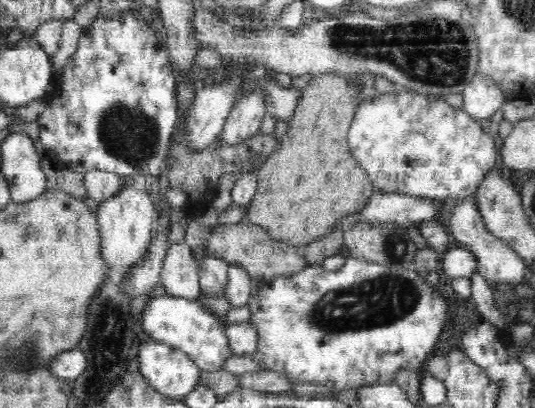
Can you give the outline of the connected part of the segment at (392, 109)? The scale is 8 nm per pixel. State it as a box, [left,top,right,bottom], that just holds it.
[347,85,499,204]

